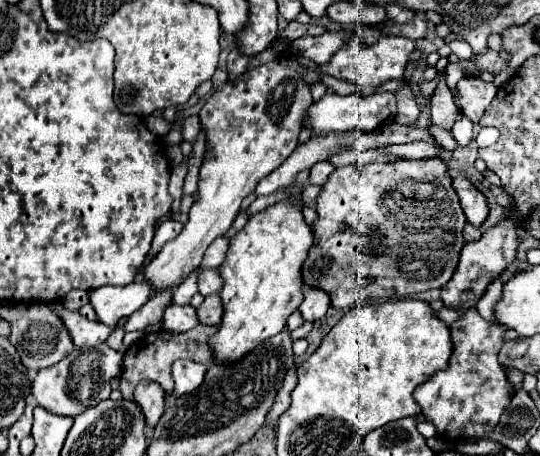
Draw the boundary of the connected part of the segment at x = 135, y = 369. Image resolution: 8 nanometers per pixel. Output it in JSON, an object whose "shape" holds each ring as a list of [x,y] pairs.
{"shape":[[[197,325],[191,331],[185,333],[169,333],[165,329],[157,331],[157,333],[149,333],[143,339],[135,341],[123,355],[123,379],[121,379],[121,393],[123,399],[131,399],[133,397],[133,389],[139,381],[149,379],[155,381],[163,387],[165,395],[173,393],[173,379],[171,379],[171,363],[177,359],[191,359],[191,361],[199,361],[205,365],[213,363],[211,351],[207,347],[207,339],[217,331],[219,327],[207,327],[207,325]]]}

